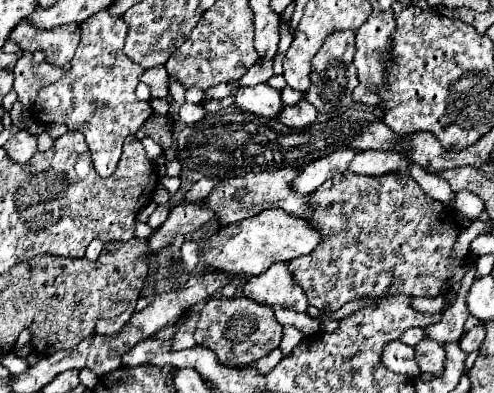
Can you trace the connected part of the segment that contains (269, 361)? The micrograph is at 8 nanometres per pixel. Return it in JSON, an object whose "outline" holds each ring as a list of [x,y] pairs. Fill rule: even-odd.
{"outline":[[[278,348],[278,350],[272,350],[268,356],[264,356],[264,358],[260,360],[260,368],[262,368],[262,370],[270,370],[270,368],[274,368],[280,360],[282,360],[280,348]]]}

